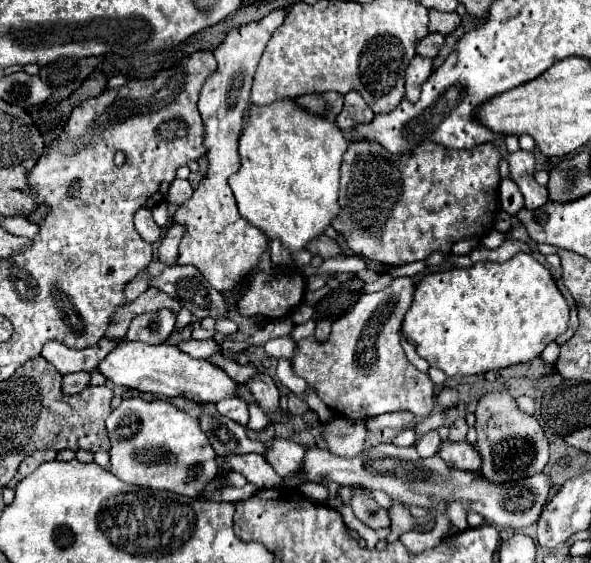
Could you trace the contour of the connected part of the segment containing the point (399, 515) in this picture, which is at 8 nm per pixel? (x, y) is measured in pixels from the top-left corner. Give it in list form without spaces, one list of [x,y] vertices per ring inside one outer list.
[[[392,501],[392,506],[388,514],[391,520],[391,532],[386,540],[387,543],[392,543],[399,538],[401,534],[410,531],[412,526],[414,526],[415,520],[412,519],[408,507],[396,501]]]

